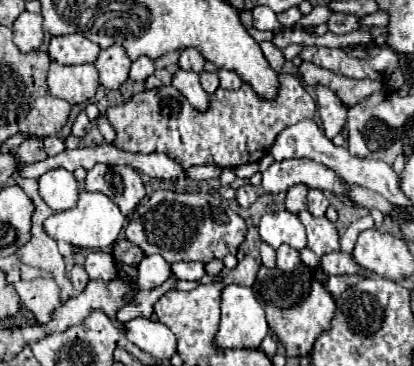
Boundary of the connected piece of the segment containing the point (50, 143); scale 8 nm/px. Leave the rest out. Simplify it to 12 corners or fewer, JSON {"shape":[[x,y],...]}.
{"shape":[[46,137],[43,143],[48,156],[65,150],[58,137]]}

